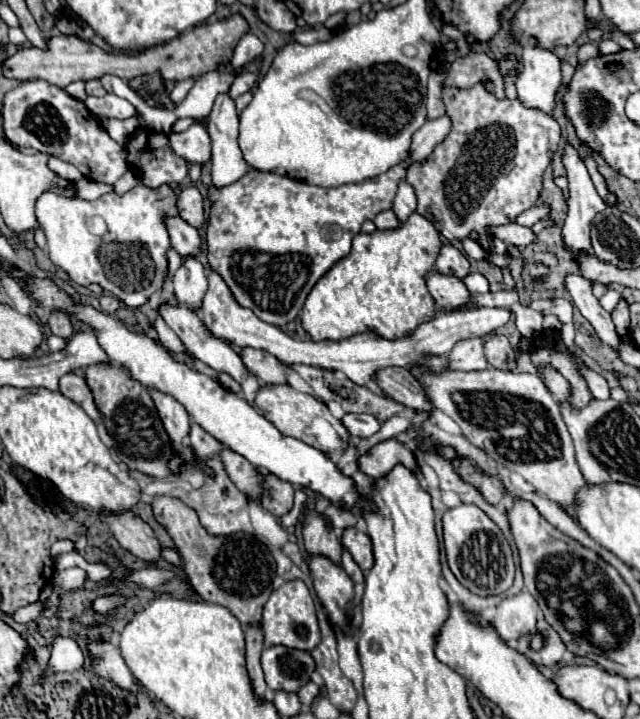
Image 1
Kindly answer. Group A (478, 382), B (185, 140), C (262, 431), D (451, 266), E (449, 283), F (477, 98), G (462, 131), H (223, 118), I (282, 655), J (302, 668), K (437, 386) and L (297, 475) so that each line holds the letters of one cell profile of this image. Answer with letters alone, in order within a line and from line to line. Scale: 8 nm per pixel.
A K
B
C L
D
E
F G
H
I J

